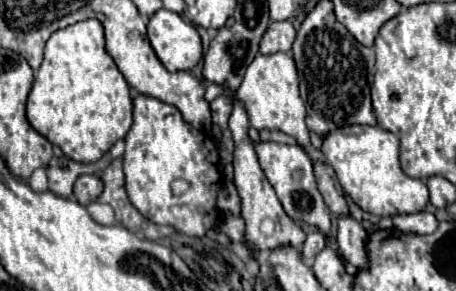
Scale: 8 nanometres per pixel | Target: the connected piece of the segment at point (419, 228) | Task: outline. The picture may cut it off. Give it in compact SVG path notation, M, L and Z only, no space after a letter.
M430 212L398 214L394 218L394 228L398 228L400 232L410 232L410 234L432 234L438 228L438 220Z

